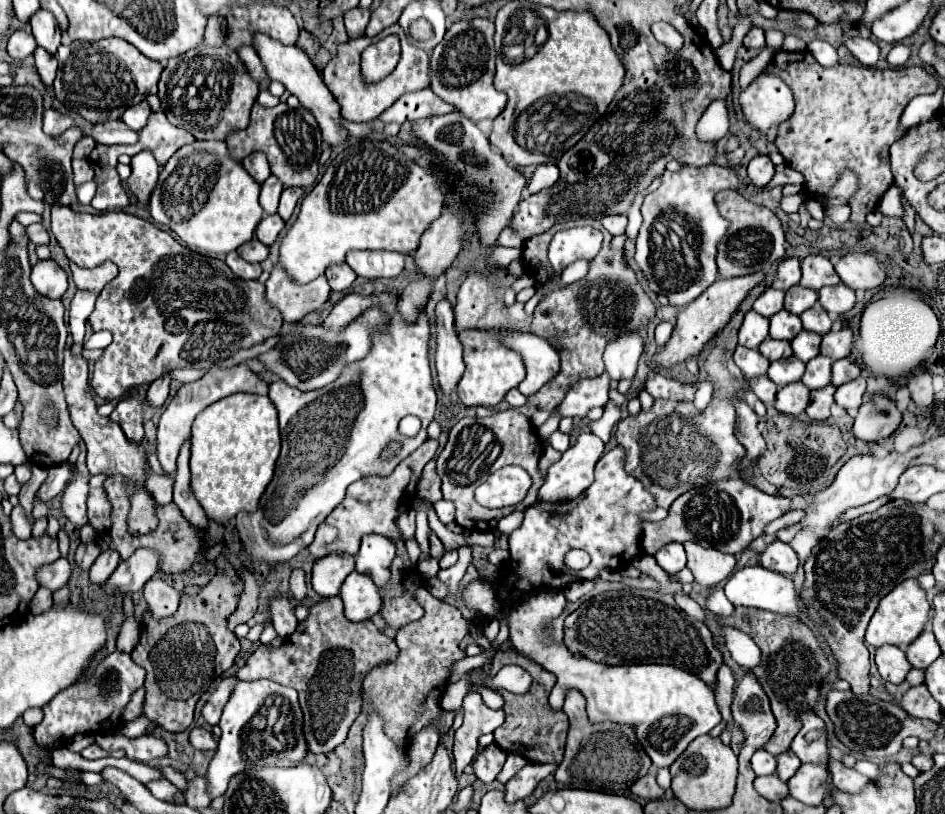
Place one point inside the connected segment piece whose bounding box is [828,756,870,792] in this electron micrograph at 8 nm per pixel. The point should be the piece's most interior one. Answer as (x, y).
(846, 779)

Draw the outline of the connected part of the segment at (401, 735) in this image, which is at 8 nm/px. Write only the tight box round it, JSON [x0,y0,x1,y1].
[364,588,469,748]

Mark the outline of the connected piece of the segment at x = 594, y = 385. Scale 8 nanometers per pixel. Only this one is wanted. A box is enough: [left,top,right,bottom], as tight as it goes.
[556,374,608,416]

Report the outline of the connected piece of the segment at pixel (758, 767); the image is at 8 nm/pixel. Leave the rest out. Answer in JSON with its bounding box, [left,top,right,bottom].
[750,750,776,776]

